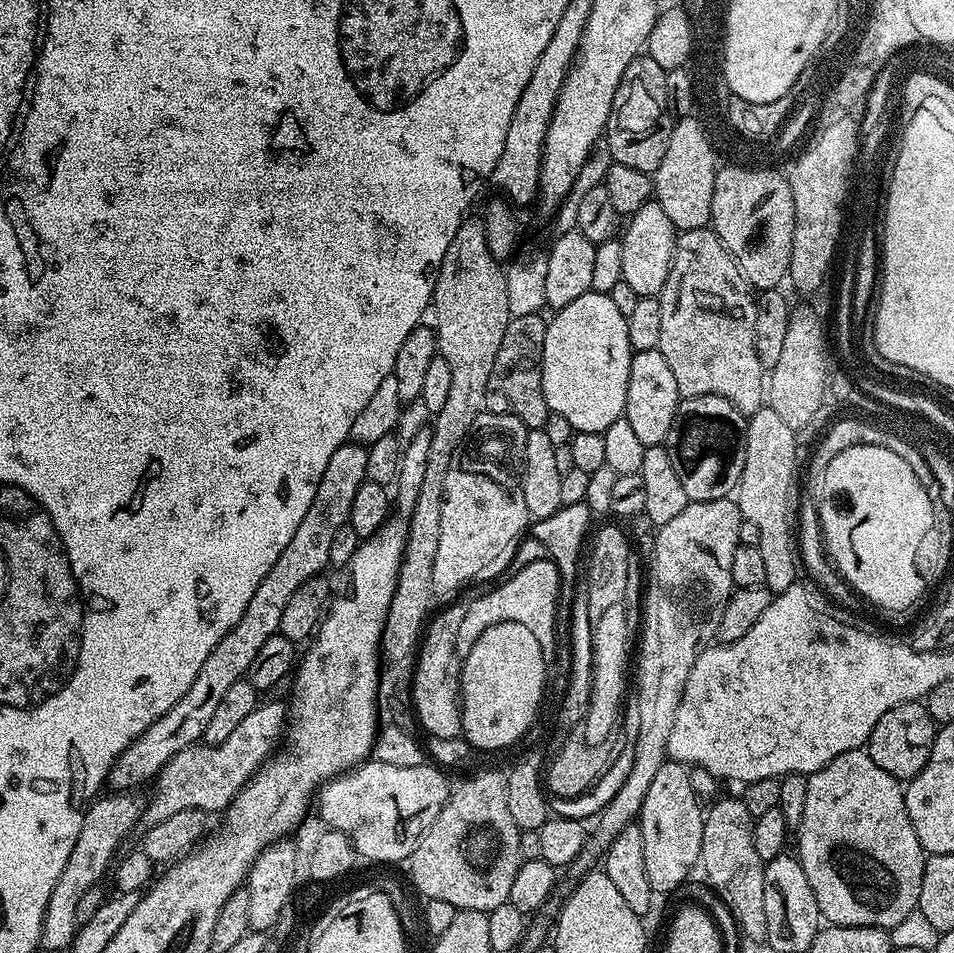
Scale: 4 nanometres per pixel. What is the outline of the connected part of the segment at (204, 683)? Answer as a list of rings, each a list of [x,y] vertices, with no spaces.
[[[349,442],[338,446],[322,473],[322,482],[318,482],[318,490],[314,490],[314,502],[310,502],[310,510],[306,510],[306,518],[298,530],[294,530],[294,538],[286,545],[286,550],[278,554],[278,562],[270,566],[270,574],[262,578],[258,590],[254,590],[254,598],[250,598],[250,606],[246,606],[246,614],[238,618],[238,622],[210,650],[210,658],[202,662],[202,670],[198,670],[198,678],[190,682],[190,690],[158,722],[154,722],[137,740],[130,742],[126,750],[114,762],[108,772],[107,787],[116,794],[128,794],[146,780],[151,781],[182,750],[191,748],[193,744],[203,741],[206,726],[210,723],[214,710],[218,710],[226,690],[234,686],[234,682],[245,679],[250,670],[250,662],[258,654],[258,649],[265,644],[266,638],[277,635],[282,622],[282,610],[286,610],[286,601],[294,595],[294,590],[302,586],[310,578],[321,575],[329,567],[330,545],[334,534],[343,524],[347,524],[350,506],[354,503],[354,494],[358,494],[358,486],[368,479],[366,474],[367,447],[363,443]]]

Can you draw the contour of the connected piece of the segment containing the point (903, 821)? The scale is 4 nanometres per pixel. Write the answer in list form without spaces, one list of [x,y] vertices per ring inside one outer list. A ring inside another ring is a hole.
[[[864,748],[838,754],[838,758],[808,776],[806,806],[794,844],[796,840],[800,865],[806,870],[814,898],[818,898],[820,915],[829,925],[890,930],[898,926],[906,914],[917,911],[926,853],[918,842],[918,834],[914,834],[914,826],[910,826],[904,790],[905,785],[886,774]]]

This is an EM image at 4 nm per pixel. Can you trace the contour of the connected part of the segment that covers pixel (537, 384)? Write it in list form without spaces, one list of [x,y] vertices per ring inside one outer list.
[[[526,314],[509,319],[506,334],[502,334],[502,346],[498,346],[498,358],[494,358],[494,370],[490,370],[490,382],[486,382],[484,411],[514,414],[514,418],[530,430],[543,428],[549,414],[540,369],[548,329],[545,317],[542,317],[540,314]]]

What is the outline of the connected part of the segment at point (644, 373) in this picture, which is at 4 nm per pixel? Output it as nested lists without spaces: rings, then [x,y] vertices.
[[[659,348],[633,352],[623,419],[630,422],[630,427],[636,431],[637,437],[645,446],[660,446],[667,441],[681,399],[678,382]]]

